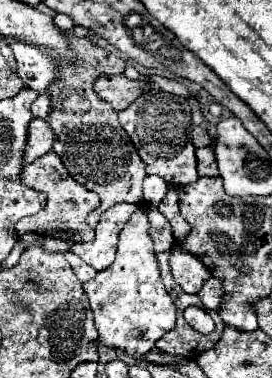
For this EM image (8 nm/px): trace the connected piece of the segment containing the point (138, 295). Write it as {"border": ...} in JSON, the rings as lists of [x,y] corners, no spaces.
{"border":[[[141,206],[121,230],[115,262],[83,284],[83,292],[95,314],[99,342],[111,348],[121,348],[137,360],[141,360],[155,342],[175,326],[175,304],[159,276],[153,240],[149,236],[147,210],[149,206]]]}

